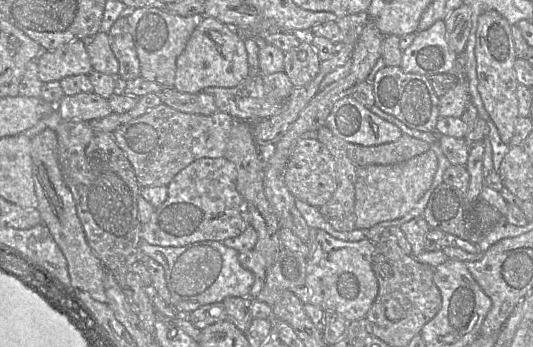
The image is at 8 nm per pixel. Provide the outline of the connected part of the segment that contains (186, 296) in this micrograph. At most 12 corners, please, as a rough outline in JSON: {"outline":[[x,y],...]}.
{"outline":[[250,225],[223,242],[180,247],[141,240],[141,257],[164,269],[171,305],[183,313],[249,297]]}

